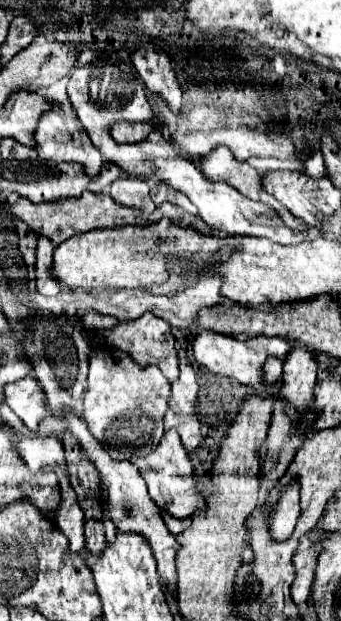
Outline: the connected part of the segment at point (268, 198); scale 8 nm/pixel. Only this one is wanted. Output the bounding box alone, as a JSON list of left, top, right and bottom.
[198,145,300,229]

